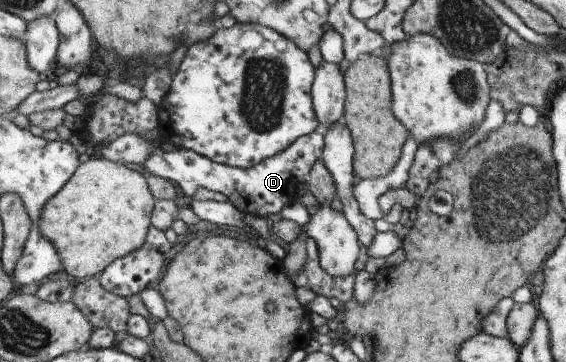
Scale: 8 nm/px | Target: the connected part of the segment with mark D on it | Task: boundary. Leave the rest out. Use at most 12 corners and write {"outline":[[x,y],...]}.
{"outline":[[319,130],[250,168],[191,149],[158,148],[142,168],[225,195],[244,215],[270,216],[296,200],[320,159]]}

